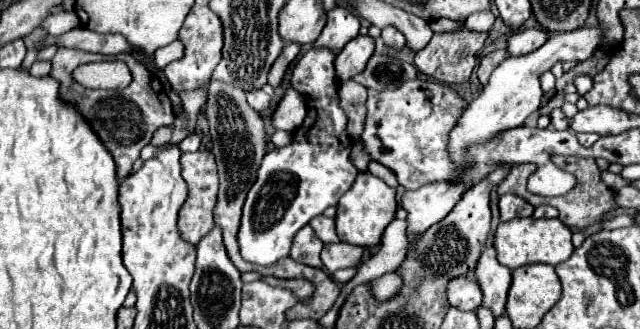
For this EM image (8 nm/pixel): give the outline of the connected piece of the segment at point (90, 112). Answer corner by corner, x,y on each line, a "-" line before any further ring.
60,47
54,55
54,59
52,59
50,77
54,77
60,83
60,99
66,101
68,105
76,107
76,111
86,119
86,123
98,135
102,145
110,151
110,155
114,157
114,163
116,163
116,175
122,181
124,177
128,177
132,173
134,161
140,157
142,147
146,147
152,141
154,131
158,127
172,125
176,115
174,115
174,107
172,107
168,95
164,93
164,89
160,85
160,79
154,73
150,73
144,65
140,65
128,53
122,53
116,59
122,59
134,75
132,83
126,89
120,89
120,91
98,91
98,89
88,91
84,87
72,85
72,71
78,65
98,61
98,55
84,53
84,51
78,51
78,49

